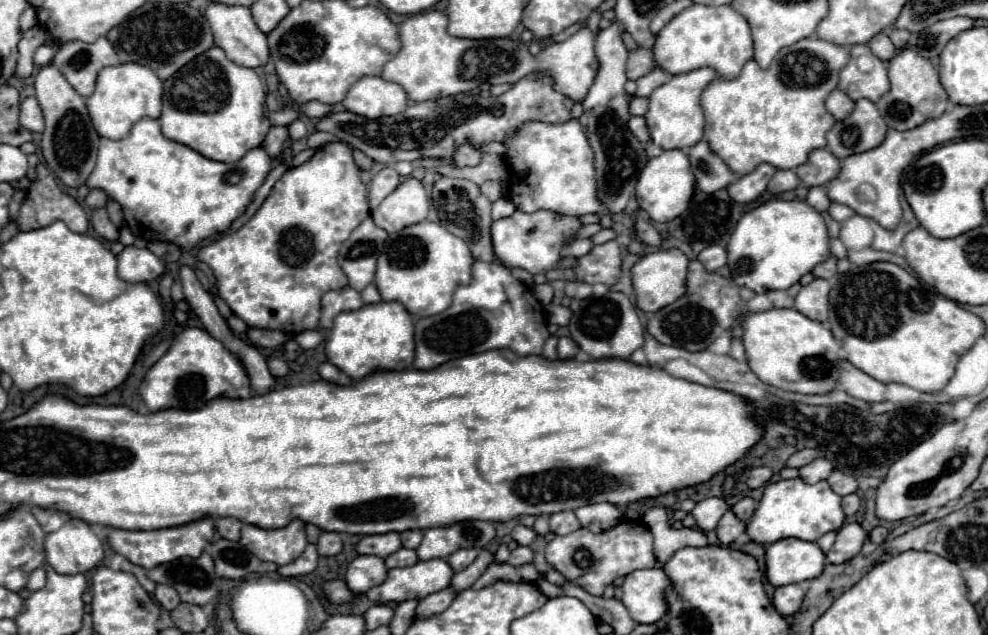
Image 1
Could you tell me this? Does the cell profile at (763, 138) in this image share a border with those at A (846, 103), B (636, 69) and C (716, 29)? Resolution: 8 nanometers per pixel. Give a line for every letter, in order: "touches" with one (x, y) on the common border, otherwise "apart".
A: touches (826, 106)
B: apart
C: touches (738, 74)

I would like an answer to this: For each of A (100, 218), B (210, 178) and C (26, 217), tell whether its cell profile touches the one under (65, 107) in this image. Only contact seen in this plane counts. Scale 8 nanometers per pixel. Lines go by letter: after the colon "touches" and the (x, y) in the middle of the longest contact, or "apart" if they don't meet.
A: apart
B: touches (95, 161)
C: touches (51, 172)

